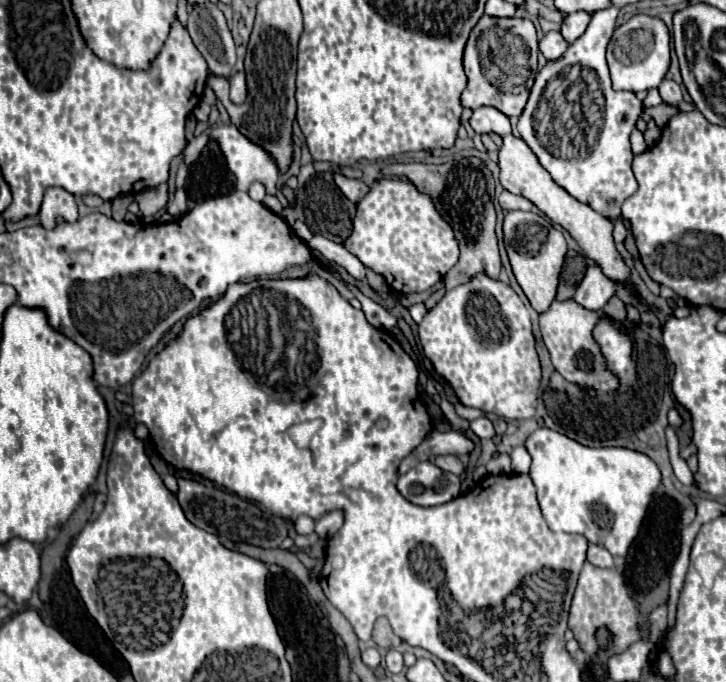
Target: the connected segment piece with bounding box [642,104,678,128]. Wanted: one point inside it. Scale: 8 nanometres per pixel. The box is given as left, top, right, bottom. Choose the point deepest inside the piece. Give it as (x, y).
(661, 114)

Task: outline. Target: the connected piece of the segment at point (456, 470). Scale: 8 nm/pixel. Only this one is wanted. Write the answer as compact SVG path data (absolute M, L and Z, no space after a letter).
M436 456L434 464L442 470L446 470L446 472L452 472L452 474L462 474L464 472L464 464L460 462L458 456Z

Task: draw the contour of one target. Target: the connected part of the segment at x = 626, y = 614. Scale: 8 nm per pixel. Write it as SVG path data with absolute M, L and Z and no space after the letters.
M584 564L580 572L580 580L572 598L570 606L570 618L568 618L568 628L574 632L574 638L578 640L580 648L588 654L598 652L598 644L594 638L594 632L604 626L614 634L612 646L606 650L606 654L616 654L628 648L628 644L640 640L638 636L638 608L634 600L628 594L628 588L624 586L624 580L618 570L614 568L596 568L592 564Z

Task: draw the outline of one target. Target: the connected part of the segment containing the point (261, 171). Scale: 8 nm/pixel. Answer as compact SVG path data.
M234 124L214 128L212 138L218 140L228 168L236 176L238 190L248 190L248 186L258 180L266 186L268 194L276 194L278 168L270 152L240 134Z

